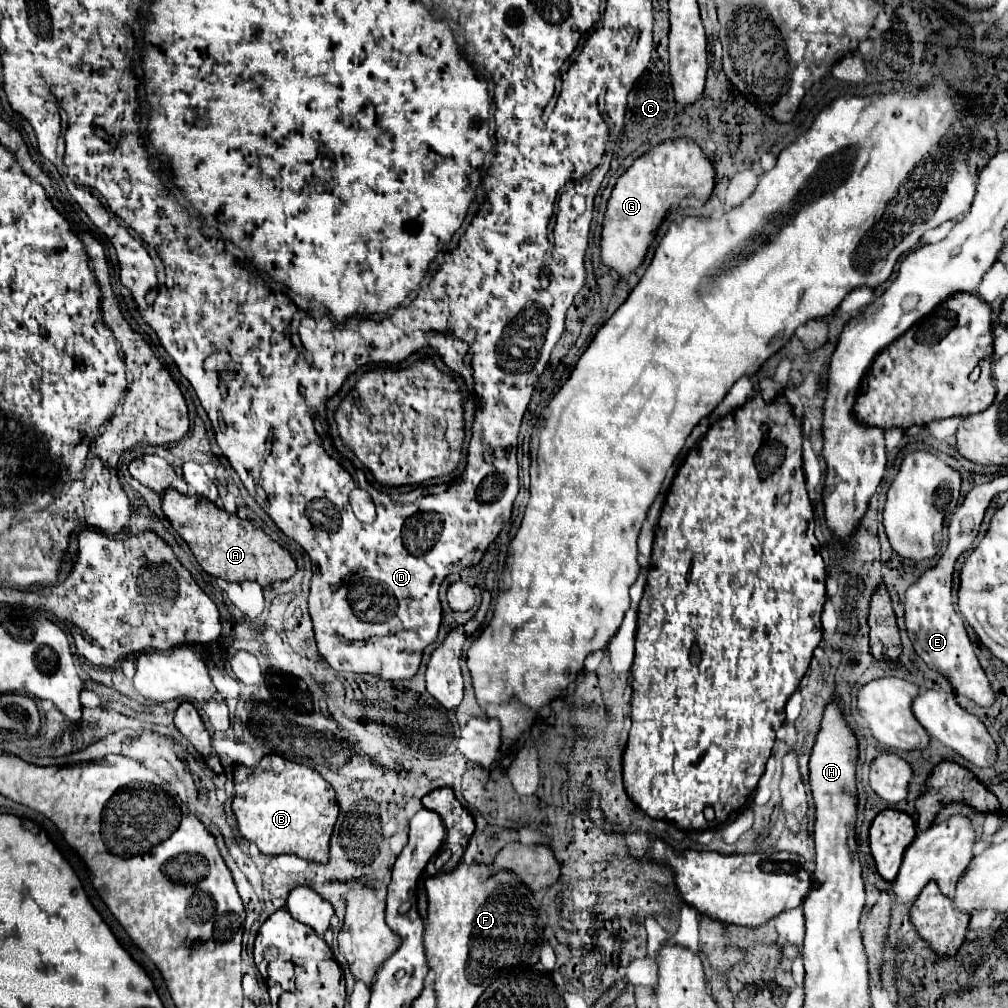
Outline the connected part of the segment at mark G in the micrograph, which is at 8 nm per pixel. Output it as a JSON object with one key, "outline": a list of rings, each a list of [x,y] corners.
{"outline":[[[668,140],[634,160],[634,164],[618,178],[608,208],[602,222],[602,240],[600,240],[600,258],[602,264],[610,270],[616,270],[620,276],[634,272],[654,240],[654,234],[668,214],[670,208],[686,206],[696,208],[706,204],[714,188],[714,168],[710,160],[704,158],[700,146],[692,140]]]}

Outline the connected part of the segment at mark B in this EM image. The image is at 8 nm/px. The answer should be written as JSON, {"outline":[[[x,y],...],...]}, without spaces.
{"outline":[[[278,754],[264,756],[258,766],[246,768],[238,766],[234,772],[236,782],[236,796],[234,796],[234,816],[238,820],[238,830],[246,840],[256,842],[258,850],[262,854],[274,856],[274,854],[296,854],[304,860],[326,864],[328,862],[328,844],[330,836],[340,812],[336,792],[334,788],[312,768],[304,764],[296,764],[292,760],[284,760]]]}

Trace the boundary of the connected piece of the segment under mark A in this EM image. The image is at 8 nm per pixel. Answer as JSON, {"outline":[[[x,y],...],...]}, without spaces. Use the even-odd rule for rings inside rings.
{"outline":[[[168,490],[162,500],[162,510],[174,530],[192,550],[196,562],[210,576],[226,578],[230,582],[250,580],[260,586],[268,586],[288,580],[296,574],[296,562],[292,554],[278,546],[268,534],[264,534],[264,530],[235,514],[224,512],[202,496],[186,496],[176,490]]]}

